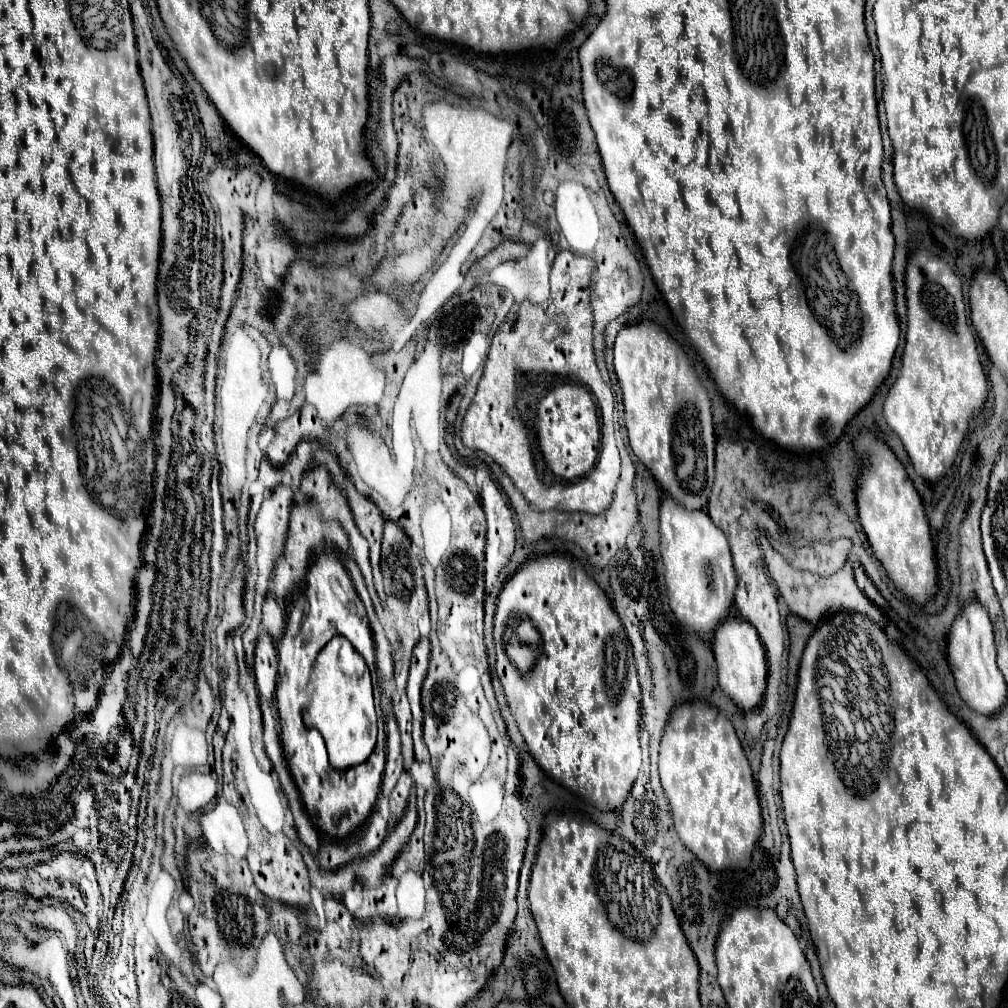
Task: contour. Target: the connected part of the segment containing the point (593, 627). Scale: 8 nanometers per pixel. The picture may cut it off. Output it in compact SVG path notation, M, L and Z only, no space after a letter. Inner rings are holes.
M543 554L539 558L531 558L503 584L497 598L493 636L497 648L497 674L519 732L523 734L535 762L559 784L587 796L595 808L621 808L641 766L641 688L631 642L603 588L573 556ZM521 616L529 616L543 640L539 662L527 674L521 674L515 668L503 648L503 626Z

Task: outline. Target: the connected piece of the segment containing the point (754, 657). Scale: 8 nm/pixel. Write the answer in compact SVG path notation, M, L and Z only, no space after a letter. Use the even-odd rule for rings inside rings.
M729 616L715 628L711 646L715 654L717 672L719 672L719 686L723 688L723 692L741 710L753 710L755 706L759 706L759 702L763 700L763 690L767 680L767 662L765 662L765 650L755 626L741 616Z

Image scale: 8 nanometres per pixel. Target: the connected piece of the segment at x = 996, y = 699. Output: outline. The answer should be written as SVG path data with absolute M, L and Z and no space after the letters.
M973 596L957 614L949 630L947 658L961 698L981 714L993 714L1007 702L1007 684L995 662L993 624L987 608Z

